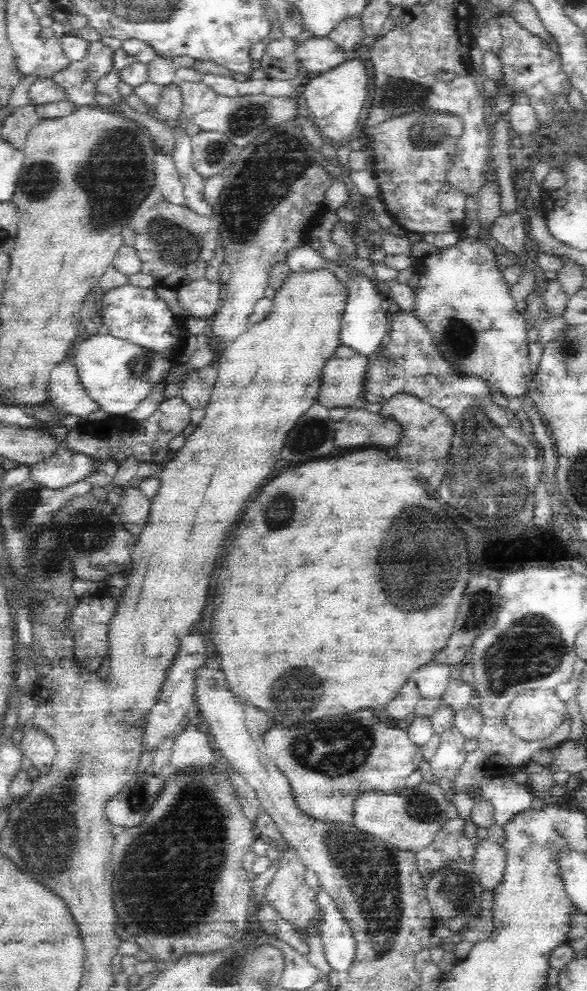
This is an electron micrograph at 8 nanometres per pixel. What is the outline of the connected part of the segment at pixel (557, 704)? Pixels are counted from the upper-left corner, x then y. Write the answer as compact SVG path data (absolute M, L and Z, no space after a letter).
M541 689L520 693L507 710L507 723L516 736L522 740L536 742L552 736L560 726L562 718L566 715L565 703L561 701L554 692Z

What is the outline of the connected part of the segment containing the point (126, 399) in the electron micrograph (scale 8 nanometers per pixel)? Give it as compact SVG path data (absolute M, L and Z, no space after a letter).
M99 331L94 335L82 336L76 343L76 354L74 354L74 367L80 385L88 393L88 396L98 406L98 409L107 412L110 416L129 416L137 405L148 396L152 386L158 382L162 374L168 372L171 361L166 362L162 355L153 350L135 346L122 338L116 338L110 334Z

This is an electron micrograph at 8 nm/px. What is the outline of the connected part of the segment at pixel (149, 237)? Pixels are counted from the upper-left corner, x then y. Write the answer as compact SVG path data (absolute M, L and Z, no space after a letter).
M154 185L130 217L129 225L135 230L133 246L141 260L141 272L154 277L158 286L178 290L207 274L208 260L212 258L219 236L212 219L168 202Z

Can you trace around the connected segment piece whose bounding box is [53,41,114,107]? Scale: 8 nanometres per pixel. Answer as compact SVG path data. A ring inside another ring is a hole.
M101 41L89 44L86 56L54 74L53 80L66 89L69 101L78 107L95 105L97 82L113 68L114 49Z

